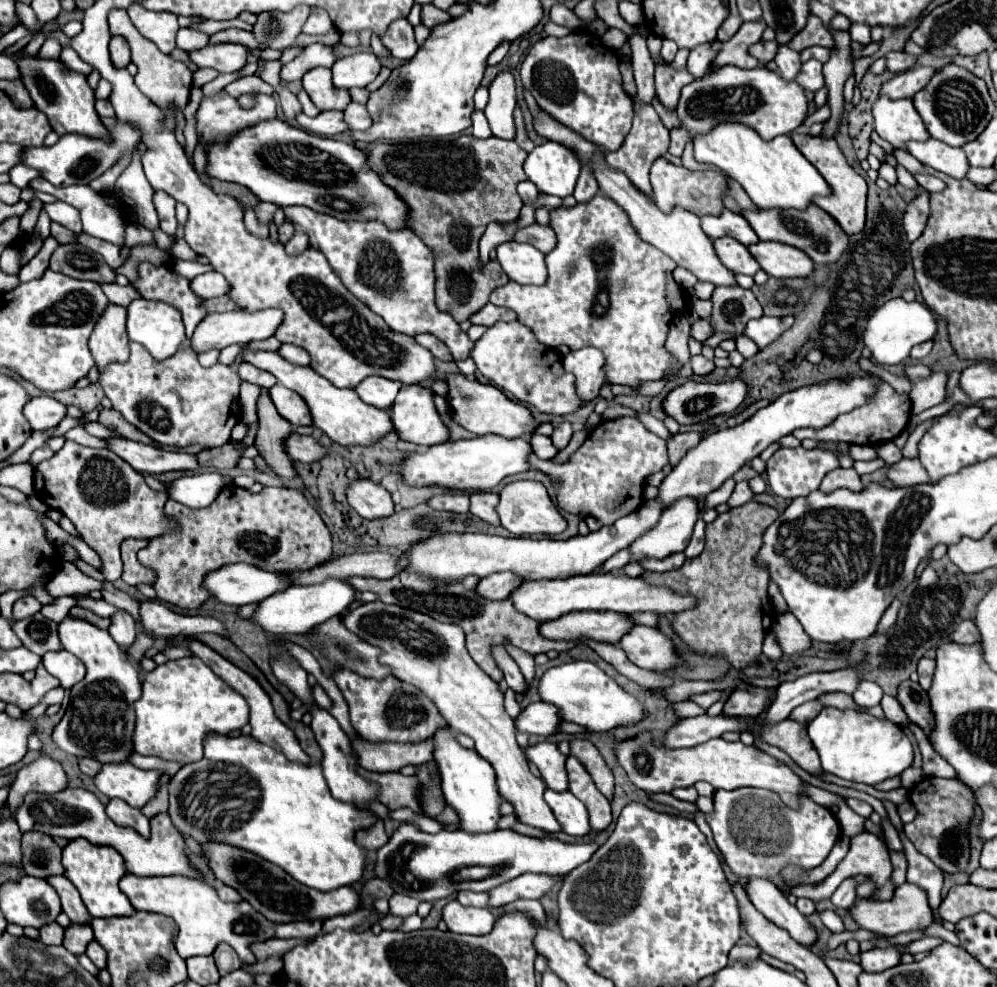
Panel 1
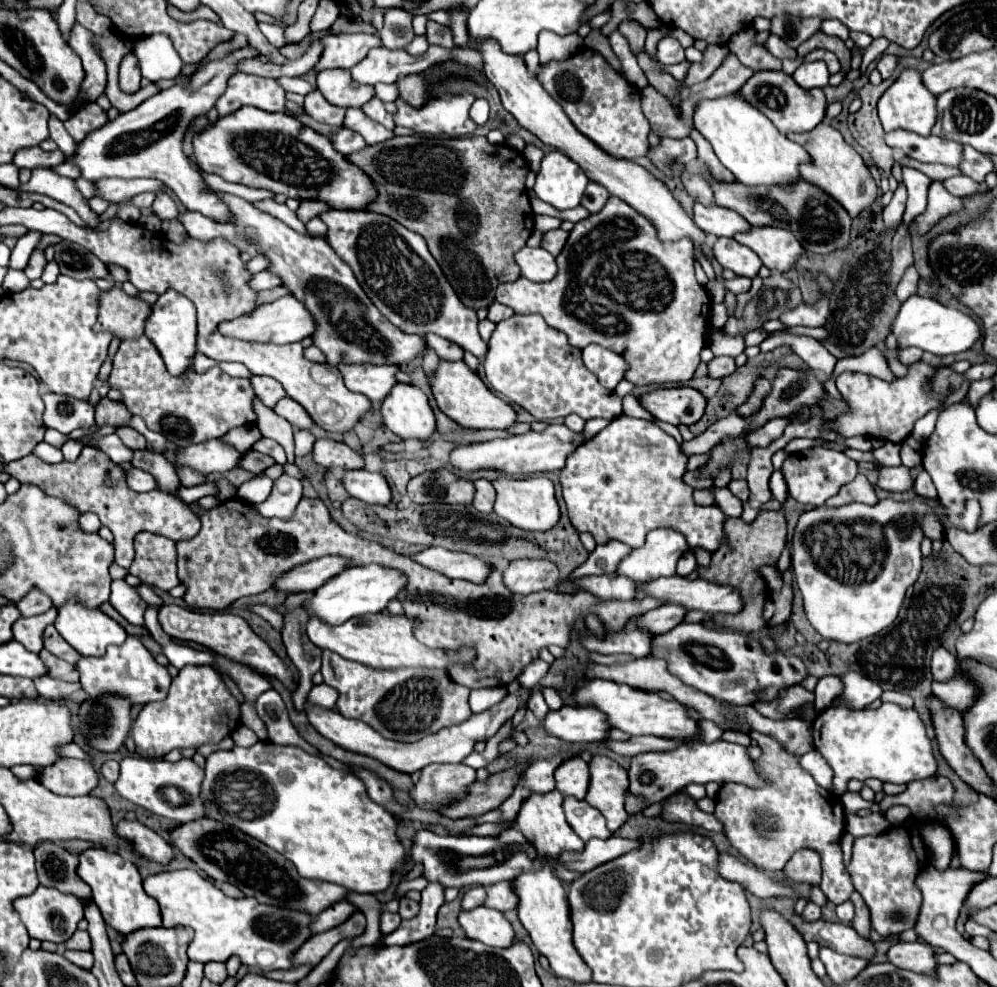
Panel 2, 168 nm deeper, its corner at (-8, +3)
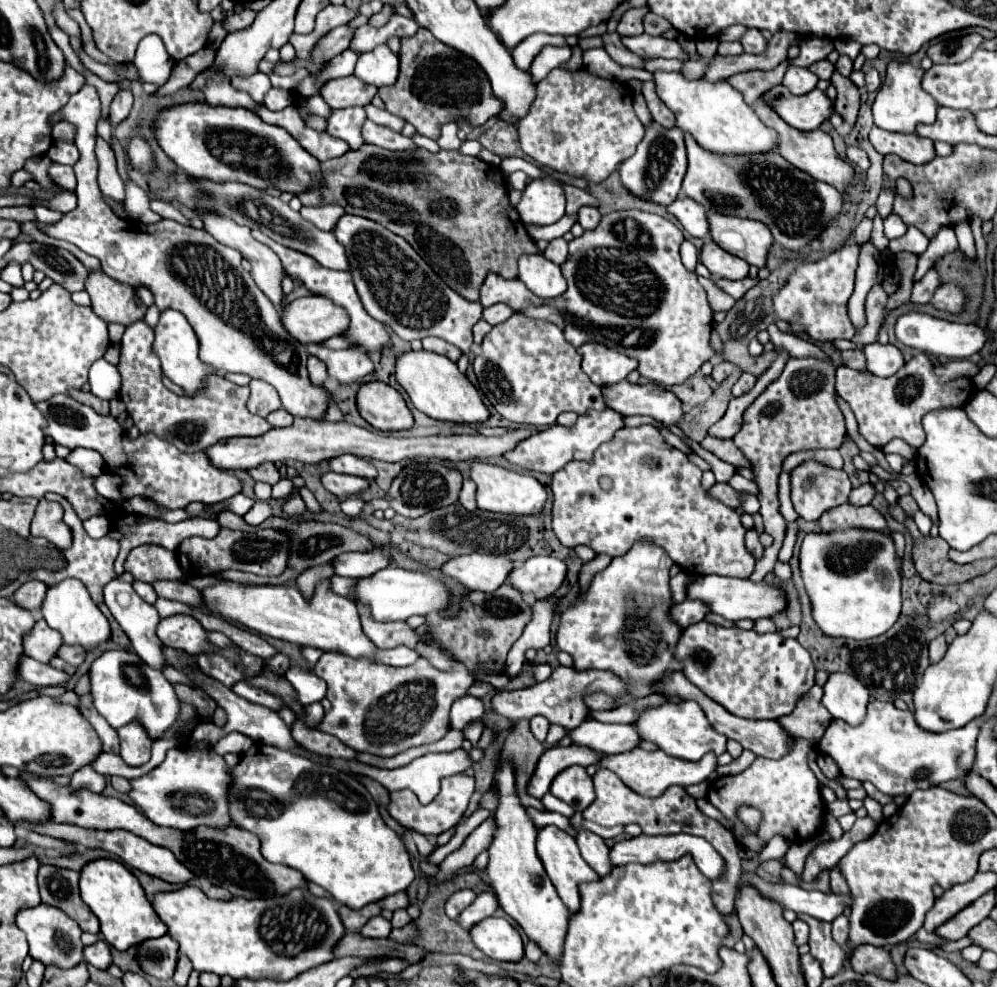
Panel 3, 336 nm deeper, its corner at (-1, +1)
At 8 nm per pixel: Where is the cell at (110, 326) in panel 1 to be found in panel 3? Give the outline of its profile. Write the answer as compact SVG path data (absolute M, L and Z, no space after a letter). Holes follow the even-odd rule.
M102 271L90 273L86 291L90 295L94 313L106 323L132 325L146 315L146 305L134 295L134 289L124 287Z

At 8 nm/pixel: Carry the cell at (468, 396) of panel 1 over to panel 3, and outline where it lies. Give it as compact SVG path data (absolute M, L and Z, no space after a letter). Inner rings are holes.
M410 351L396 361L396 381L406 389L416 409L432 419L452 421L452 423L484 423L490 419L488 407L482 403L476 387L468 381L464 373L458 371L456 363L428 351Z

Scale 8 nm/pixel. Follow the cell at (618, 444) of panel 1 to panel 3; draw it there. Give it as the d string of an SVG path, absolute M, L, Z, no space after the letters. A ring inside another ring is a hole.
M622 427L610 441L596 449L592 465L588 465L588 461L570 461L570 465L552 477L554 533L566 547L588 545L596 553L606 553L610 557L624 555L638 539L650 539L666 549L672 561L686 573L750 577L756 561L744 547L746 529L740 523L740 515L732 507L712 499L708 491L700 487L700 477L702 471L692 465L682 451L668 445L656 427Z

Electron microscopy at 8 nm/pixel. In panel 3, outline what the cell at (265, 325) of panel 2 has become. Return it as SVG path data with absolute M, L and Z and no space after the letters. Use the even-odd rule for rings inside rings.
M308 295L286 303L280 309L284 329L300 343L320 343L340 335L348 327L348 315L338 305L318 295Z

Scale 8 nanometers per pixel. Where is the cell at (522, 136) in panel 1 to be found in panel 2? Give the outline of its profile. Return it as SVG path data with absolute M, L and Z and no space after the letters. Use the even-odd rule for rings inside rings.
M527 145L525 151L523 151L523 155L525 155L527 163L529 163L529 169L531 169L533 173L537 173L537 171L539 171L539 165L541 165L541 159L543 159L541 149L537 149L535 145Z

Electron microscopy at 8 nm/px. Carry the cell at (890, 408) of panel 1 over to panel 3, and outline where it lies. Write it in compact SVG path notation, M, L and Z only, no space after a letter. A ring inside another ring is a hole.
M914 355L898 373L890 377L876 377L868 371L854 371L848 367L836 367L836 391L852 405L858 419L860 435L872 445L886 445L890 439L900 437L918 449L924 443L922 417L928 411L942 407L962 407L974 393L972 377L978 373L978 365L964 361L950 361L946 365L932 363L926 355Z

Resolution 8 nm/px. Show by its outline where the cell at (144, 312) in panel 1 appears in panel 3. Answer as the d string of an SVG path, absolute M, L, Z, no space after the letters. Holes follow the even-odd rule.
M164 309L160 313L160 321L158 325L154 327L154 353L160 357L162 361L162 373L174 381L176 385L184 387L186 395L194 395L200 387L202 387L202 381L204 377L214 371L212 367L204 365L200 359L198 359L198 339L196 339L196 333L194 329L190 327L188 319L176 311L176 309Z

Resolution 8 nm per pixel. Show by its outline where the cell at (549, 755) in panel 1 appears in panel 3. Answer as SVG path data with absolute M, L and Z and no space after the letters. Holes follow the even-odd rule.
M568 767L554 777L550 793L566 801L574 811L584 811L594 801L592 777L586 773L584 767Z

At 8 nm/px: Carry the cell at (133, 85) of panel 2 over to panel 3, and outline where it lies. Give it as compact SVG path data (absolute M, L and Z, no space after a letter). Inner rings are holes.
M120 89L116 93L116 97L112 99L112 105L110 105L110 121L116 125L122 119L126 119L130 113L130 107L132 107L132 91Z

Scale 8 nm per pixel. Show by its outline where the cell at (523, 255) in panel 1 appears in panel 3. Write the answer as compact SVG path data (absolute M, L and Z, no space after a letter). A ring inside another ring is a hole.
M522 255L518 259L518 279L536 295L550 299L566 291L566 279L560 267L542 255Z

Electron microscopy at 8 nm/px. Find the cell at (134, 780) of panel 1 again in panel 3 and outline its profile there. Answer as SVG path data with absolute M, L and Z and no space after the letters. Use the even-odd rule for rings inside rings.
M188 747L184 751L170 749L158 767L142 777L130 779L128 797L138 811L162 827L174 827L180 831L190 831L200 825L226 827L232 823L226 805L228 785L228 765L212 747Z

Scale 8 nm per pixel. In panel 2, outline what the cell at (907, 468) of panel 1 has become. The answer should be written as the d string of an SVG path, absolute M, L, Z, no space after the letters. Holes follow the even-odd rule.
M899 465L899 467L881 467L879 469L877 487L885 489L885 491L893 491L893 493L903 493L903 491L911 489L913 481L911 481L909 469L905 465Z

